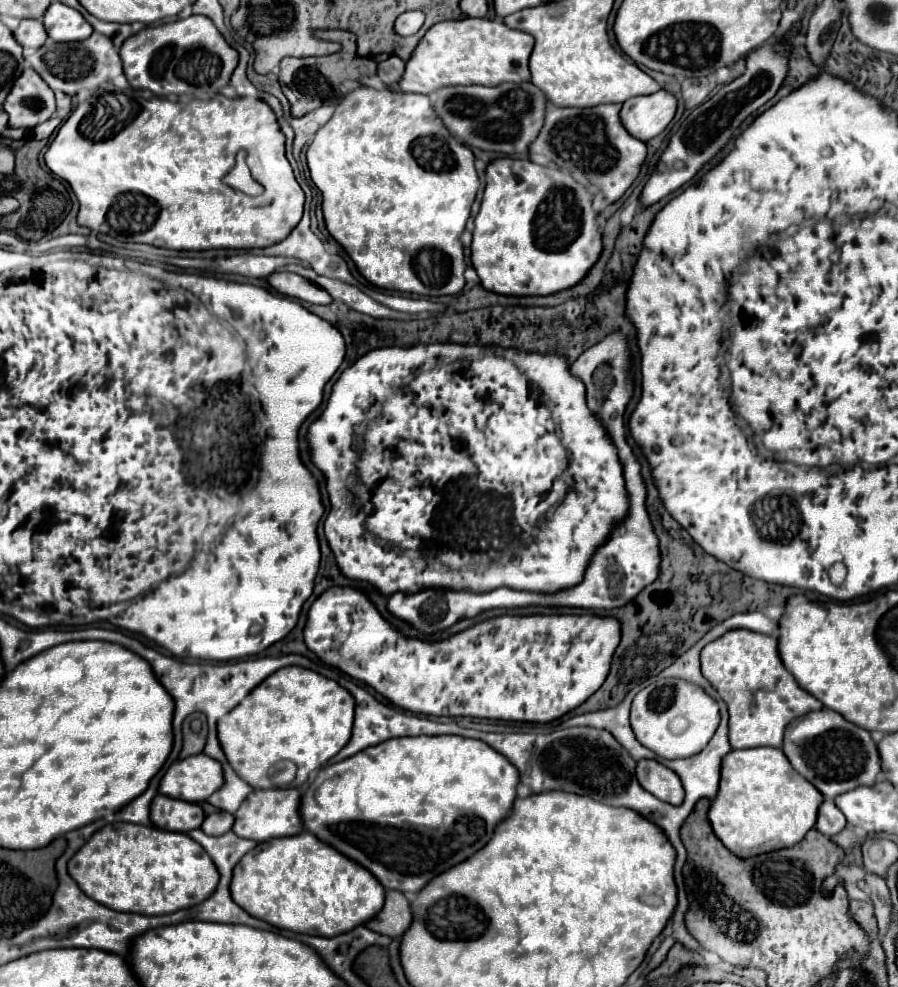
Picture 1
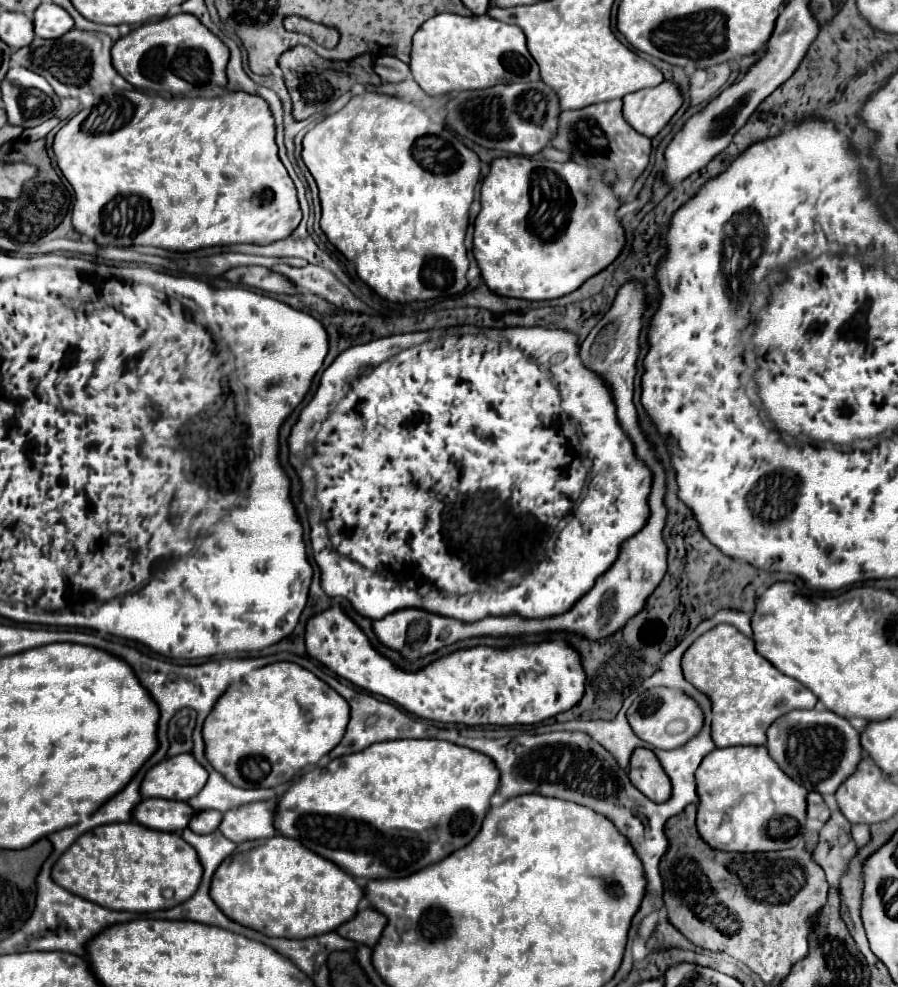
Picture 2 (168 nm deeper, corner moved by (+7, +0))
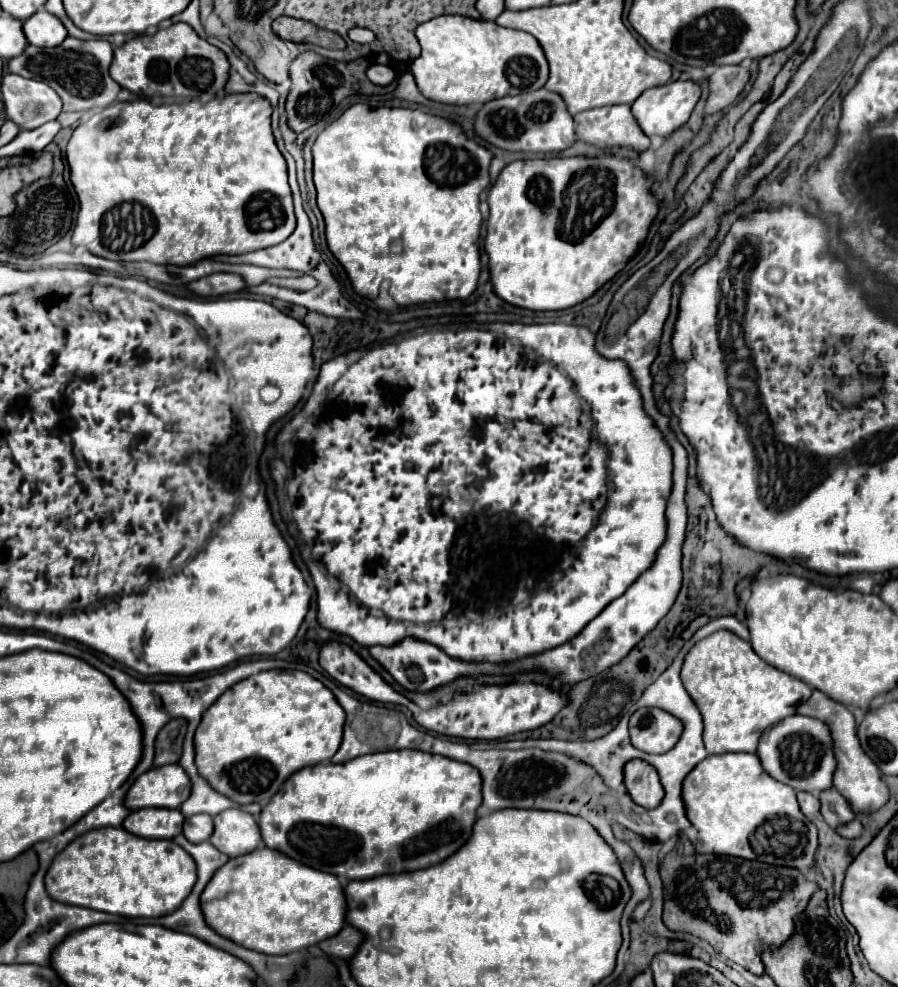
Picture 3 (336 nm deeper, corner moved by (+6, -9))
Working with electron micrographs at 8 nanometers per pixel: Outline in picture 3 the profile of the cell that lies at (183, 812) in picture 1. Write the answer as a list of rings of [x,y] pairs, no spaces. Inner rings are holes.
[[[142,808],[134,810],[122,824],[128,832],[140,838],[176,838],[182,834],[184,814],[168,808]]]

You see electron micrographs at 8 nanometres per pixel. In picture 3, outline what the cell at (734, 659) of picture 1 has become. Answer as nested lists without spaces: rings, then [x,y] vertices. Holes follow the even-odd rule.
[[[718,630],[708,638],[696,642],[692,650],[686,654],[682,664],[682,684],[686,692],[692,696],[700,714],[704,718],[704,744],[708,754],[724,754],[724,752],[754,752],[760,740],[760,734],[772,724],[784,720],[786,716],[796,714],[798,704],[806,702],[812,694],[812,688],[804,682],[784,674],[782,670],[766,664],[750,646],[750,642],[738,638],[730,630]]]

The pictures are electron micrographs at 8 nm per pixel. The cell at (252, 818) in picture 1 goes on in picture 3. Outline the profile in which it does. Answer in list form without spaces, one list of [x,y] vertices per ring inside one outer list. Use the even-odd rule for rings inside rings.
[[[238,808],[224,810],[214,818],[214,834],[210,842],[228,856],[248,854],[260,846],[260,828],[252,814]]]

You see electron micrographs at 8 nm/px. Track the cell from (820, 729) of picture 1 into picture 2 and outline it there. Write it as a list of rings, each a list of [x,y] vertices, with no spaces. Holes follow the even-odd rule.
[[[795,709],[773,721],[767,729],[767,751],[793,781],[821,795],[833,795],[839,783],[855,771],[861,757],[859,733],[847,719],[827,709]]]

